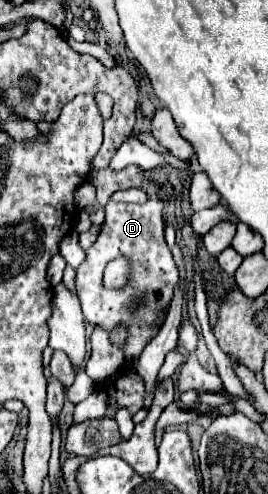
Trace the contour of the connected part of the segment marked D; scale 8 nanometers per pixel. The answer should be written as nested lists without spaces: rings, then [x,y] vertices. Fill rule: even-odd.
[[[164,192],[148,196],[146,204],[108,202],[102,232],[98,234],[96,242],[86,250],[86,262],[76,270],[76,288],[80,304],[84,308],[84,318],[92,326],[98,326],[106,332],[112,332],[112,328],[118,326],[128,330],[128,336],[122,344],[126,364],[134,364],[142,348],[160,332],[164,310],[170,306],[174,290],[180,284],[178,266],[164,240],[162,208]],[[116,256],[124,256],[130,262],[130,282],[122,288],[106,288],[102,282],[102,274],[106,264]],[[136,292],[148,296],[148,310],[138,308],[134,300]]]

